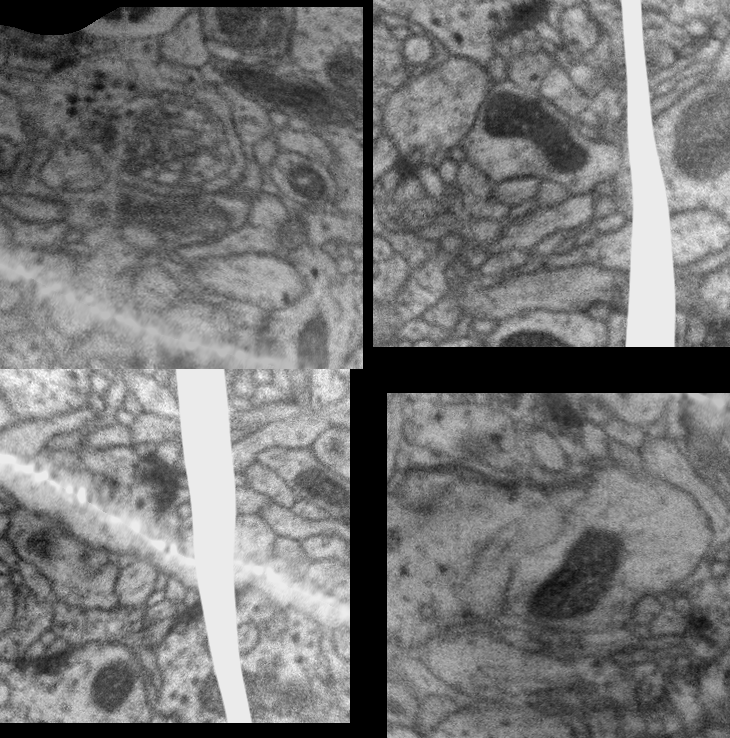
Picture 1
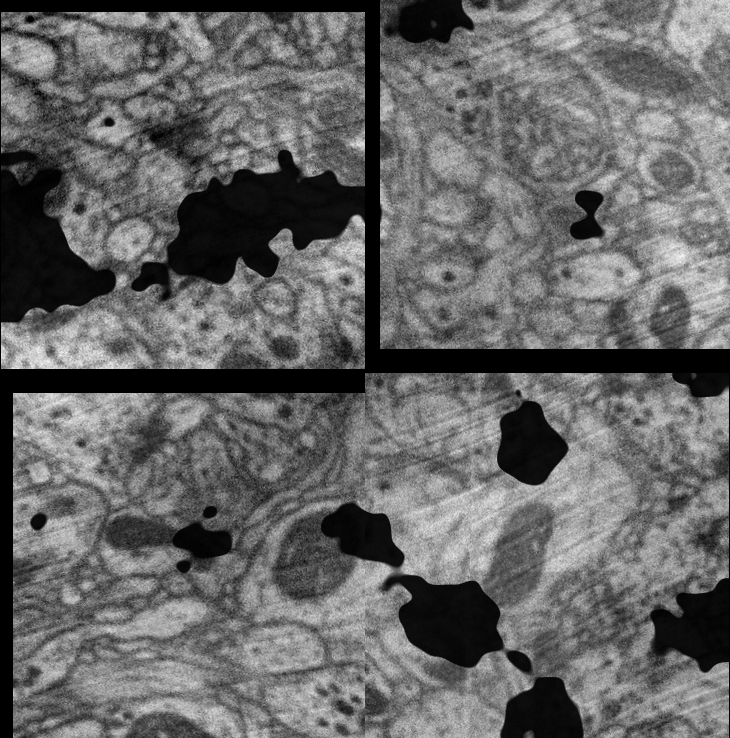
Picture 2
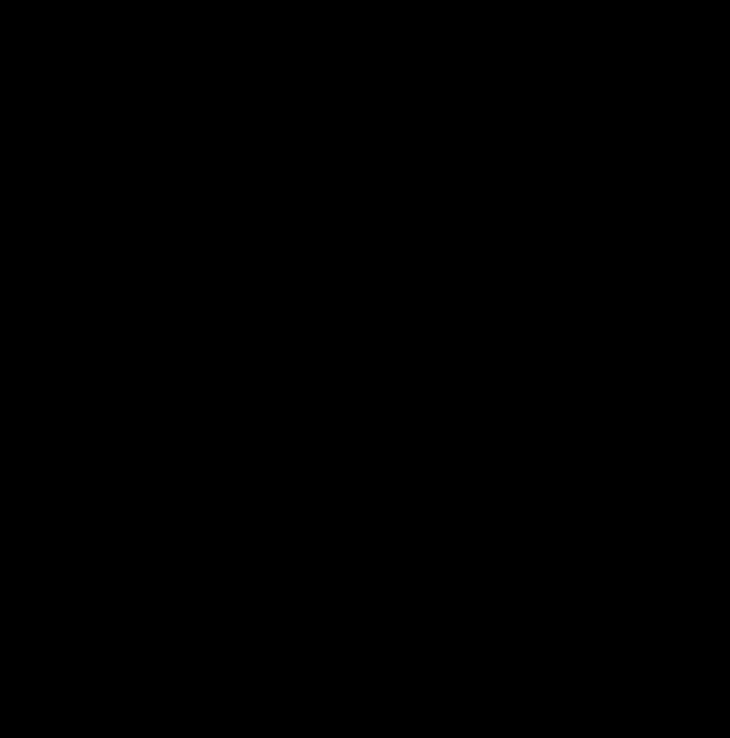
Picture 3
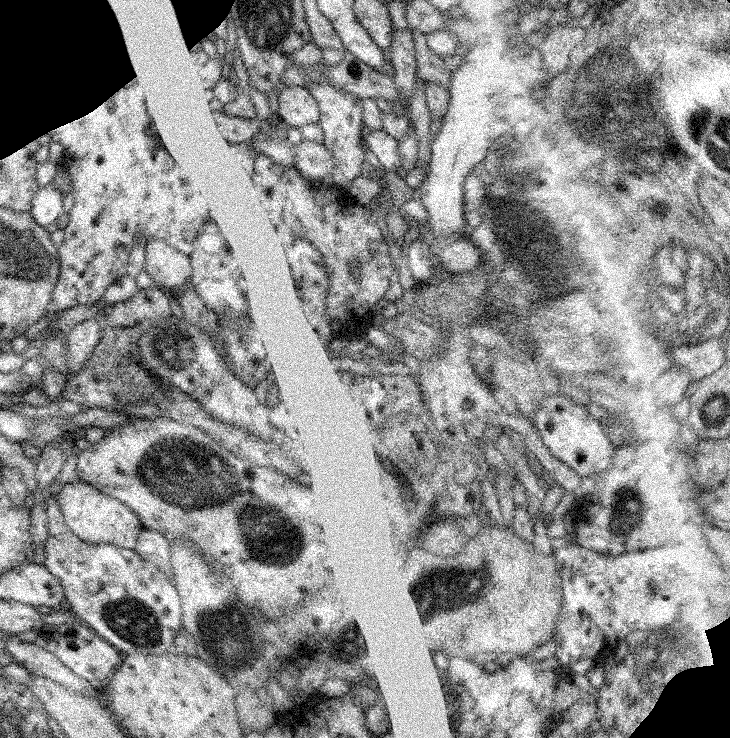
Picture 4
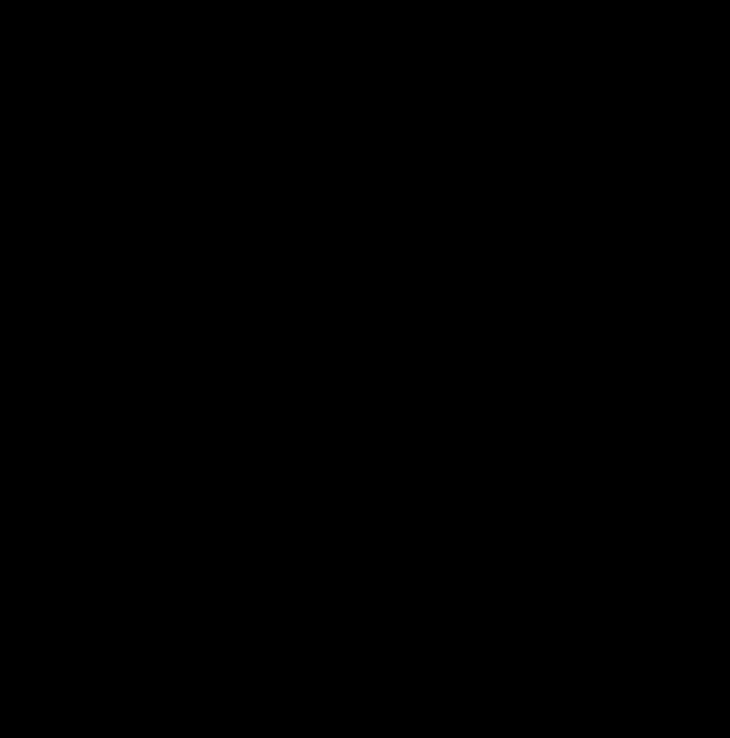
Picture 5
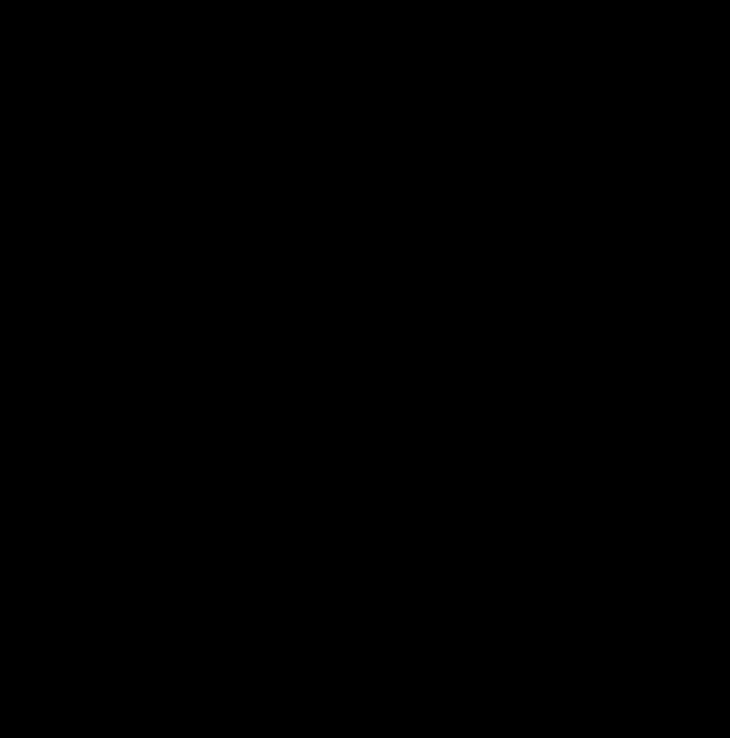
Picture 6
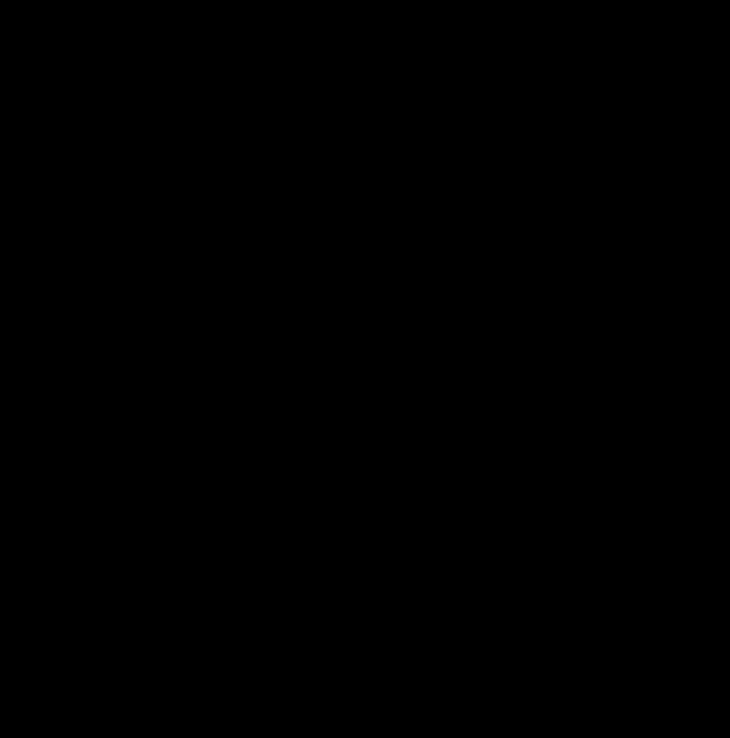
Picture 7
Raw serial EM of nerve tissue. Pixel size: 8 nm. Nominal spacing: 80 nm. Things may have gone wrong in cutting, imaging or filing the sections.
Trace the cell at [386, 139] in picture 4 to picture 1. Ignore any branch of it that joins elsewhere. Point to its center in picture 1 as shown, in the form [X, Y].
[248, 534]

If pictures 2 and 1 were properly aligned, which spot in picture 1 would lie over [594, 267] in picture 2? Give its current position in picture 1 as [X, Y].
[235, 269]

